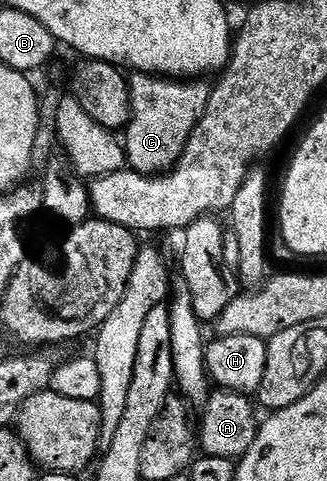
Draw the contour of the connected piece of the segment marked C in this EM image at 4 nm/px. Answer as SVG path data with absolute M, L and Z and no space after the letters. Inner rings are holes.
M135 74L129 80L131 86L131 121L126 126L125 151L130 171L162 174L175 167L189 142L197 122L203 117L205 106L211 97L212 85L207 82L184 82L179 78L160 78L155 74Z

